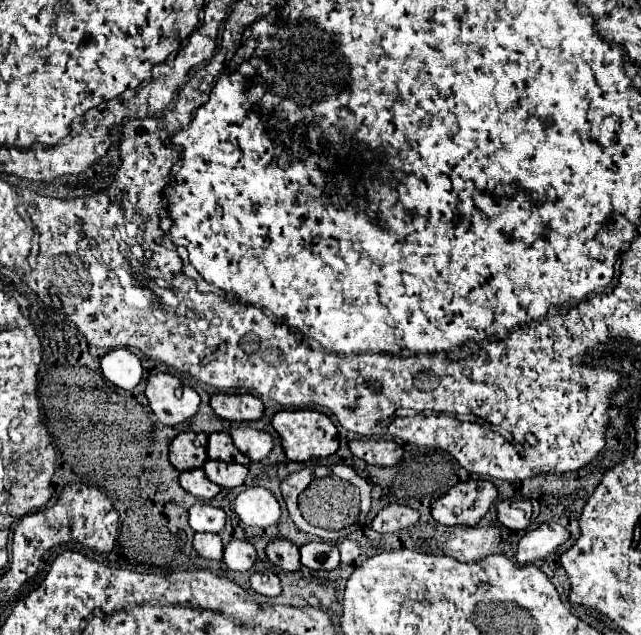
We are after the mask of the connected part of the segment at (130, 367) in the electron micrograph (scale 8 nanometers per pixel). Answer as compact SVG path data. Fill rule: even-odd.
M125 348L107 352L101 358L101 370L109 382L123 390L133 390L143 380L143 366L139 358Z

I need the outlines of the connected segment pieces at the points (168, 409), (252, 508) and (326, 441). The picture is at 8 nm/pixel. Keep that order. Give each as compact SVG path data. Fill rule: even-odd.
M151 374L147 380L145 396L157 420L165 426L177 426L191 420L197 414L201 400L193 388L181 384L171 374ZM177 388L183 392L179 398L175 396Z
M245 490L235 498L235 512L247 526L267 528L279 522L281 508L269 490Z
M283 410L277 412L271 420L273 428L281 436L283 452L293 462L309 462L311 458L327 458L339 448L339 434L331 418L317 410Z

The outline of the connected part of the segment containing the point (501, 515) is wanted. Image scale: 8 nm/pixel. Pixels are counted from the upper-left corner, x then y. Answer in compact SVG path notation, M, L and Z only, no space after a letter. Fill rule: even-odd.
M509 500L497 504L497 518L499 518L499 522L503 522L511 530L527 530L529 524L533 524L533 520L527 518L523 510L513 508Z

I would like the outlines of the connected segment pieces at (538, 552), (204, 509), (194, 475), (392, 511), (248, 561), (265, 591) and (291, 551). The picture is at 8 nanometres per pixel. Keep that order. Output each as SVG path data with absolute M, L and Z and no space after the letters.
M557 522L539 524L529 530L517 544L517 562L531 564L535 560L543 560L553 554L563 542L569 540L569 530Z
M195 502L189 508L189 526L195 532L221 532L225 528L225 512L211 504Z
M201 468L181 472L179 482L181 482L181 486L183 486L189 494L193 494L197 500L211 500L211 498L215 498L215 496L221 492L221 488L219 488L217 484L213 484Z
M391 504L387 508L383 508L375 518L373 518L373 530L377 532L399 532L403 528L411 528L419 522L419 512L409 508L409 506L401 506L401 504Z
M233 540L225 546L225 556L223 562L227 564L227 568L237 570L237 572L247 572L255 566L257 554L253 544L243 542L243 540Z
M267 570L267 572L255 572L251 576L251 588L261 594L261 596L267 596L267 598L277 598L281 594L281 584L279 584L279 578Z
M273 540L265 552L267 552L267 558L275 566L281 566L285 572L297 572L301 568L299 548L287 540Z

